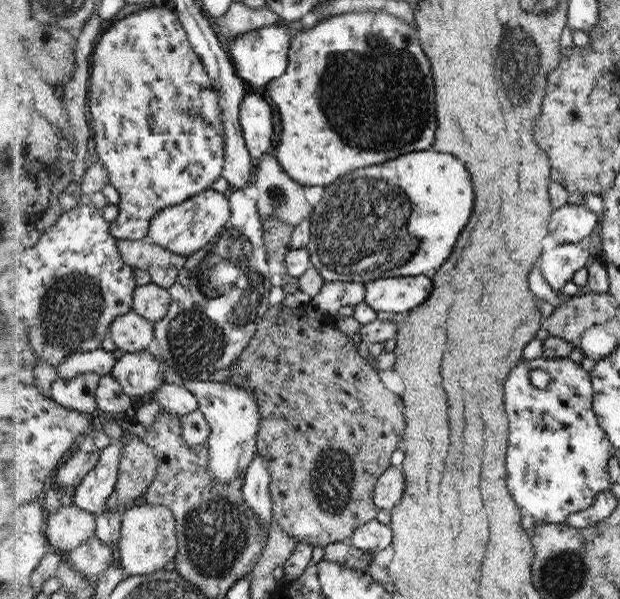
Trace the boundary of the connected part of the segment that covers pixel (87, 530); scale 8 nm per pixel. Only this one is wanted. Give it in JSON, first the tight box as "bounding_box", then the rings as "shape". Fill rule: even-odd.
{"bounding_box":[48,504,98,553],"shape":[[[79,504],[60,506],[48,516],[49,538],[53,549],[71,553],[98,536],[98,516]]]}

